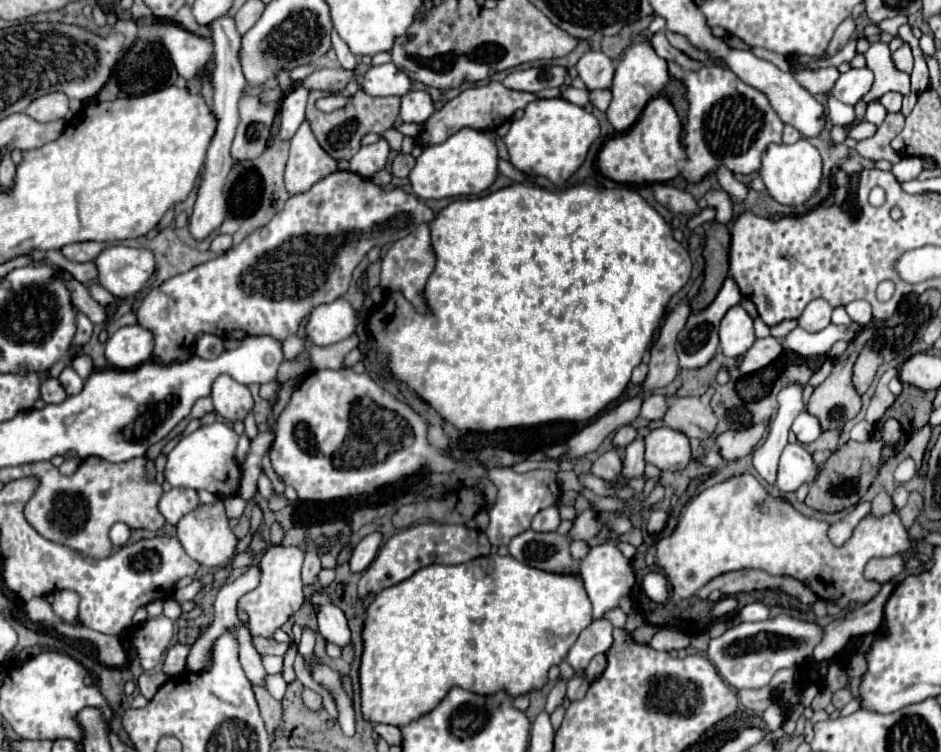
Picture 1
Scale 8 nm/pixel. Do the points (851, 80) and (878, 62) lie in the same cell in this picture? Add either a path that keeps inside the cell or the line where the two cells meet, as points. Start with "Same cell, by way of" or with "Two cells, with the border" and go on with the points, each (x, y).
Two cells, with the border (863, 100), (864, 95), (870, 92), (870, 89), (872, 88), (872, 85), (875, 81), (874, 72), (867, 66)

